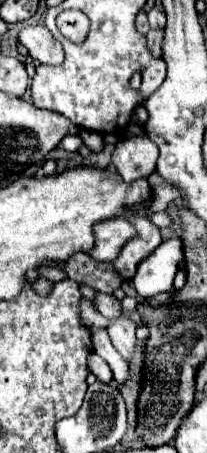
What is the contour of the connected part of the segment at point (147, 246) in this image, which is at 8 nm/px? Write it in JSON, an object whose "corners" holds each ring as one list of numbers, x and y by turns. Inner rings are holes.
{"corners":[[130,215,130,221,132,221,132,225,136,225,136,237,132,237,132,241,128,241,120,249,116,261,110,263,110,265,114,265,116,273,120,273,122,279,132,279,138,263,144,257,148,257,162,243,160,229,148,217]]}

